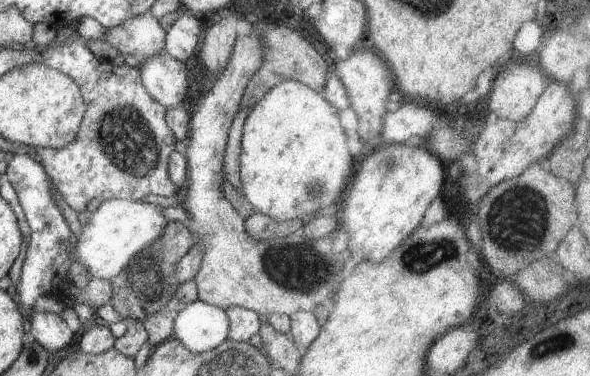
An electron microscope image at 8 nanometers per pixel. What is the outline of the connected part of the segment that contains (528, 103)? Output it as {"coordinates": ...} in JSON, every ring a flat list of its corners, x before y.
{"coordinates":[[505,61,489,93,489,109,498,118,523,120,536,105,549,80,547,74,542,75,526,63,512,63,506,69]]}

